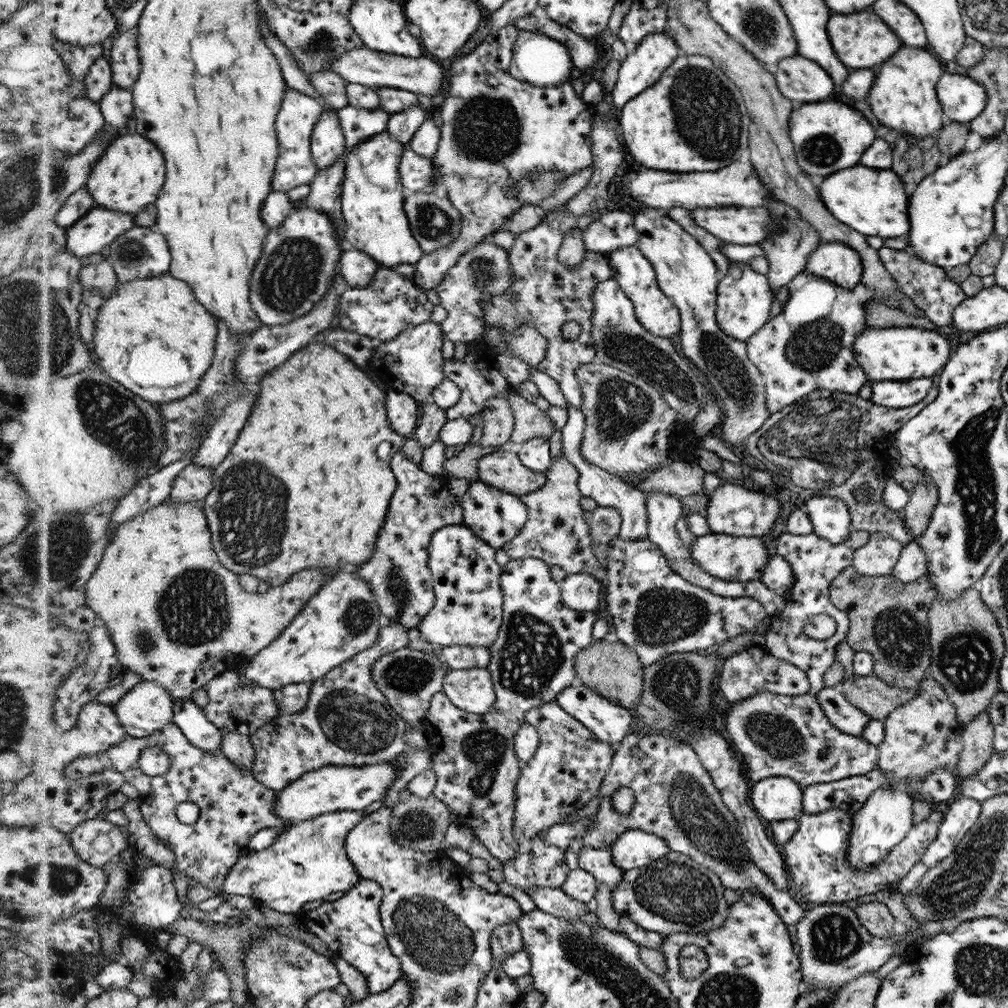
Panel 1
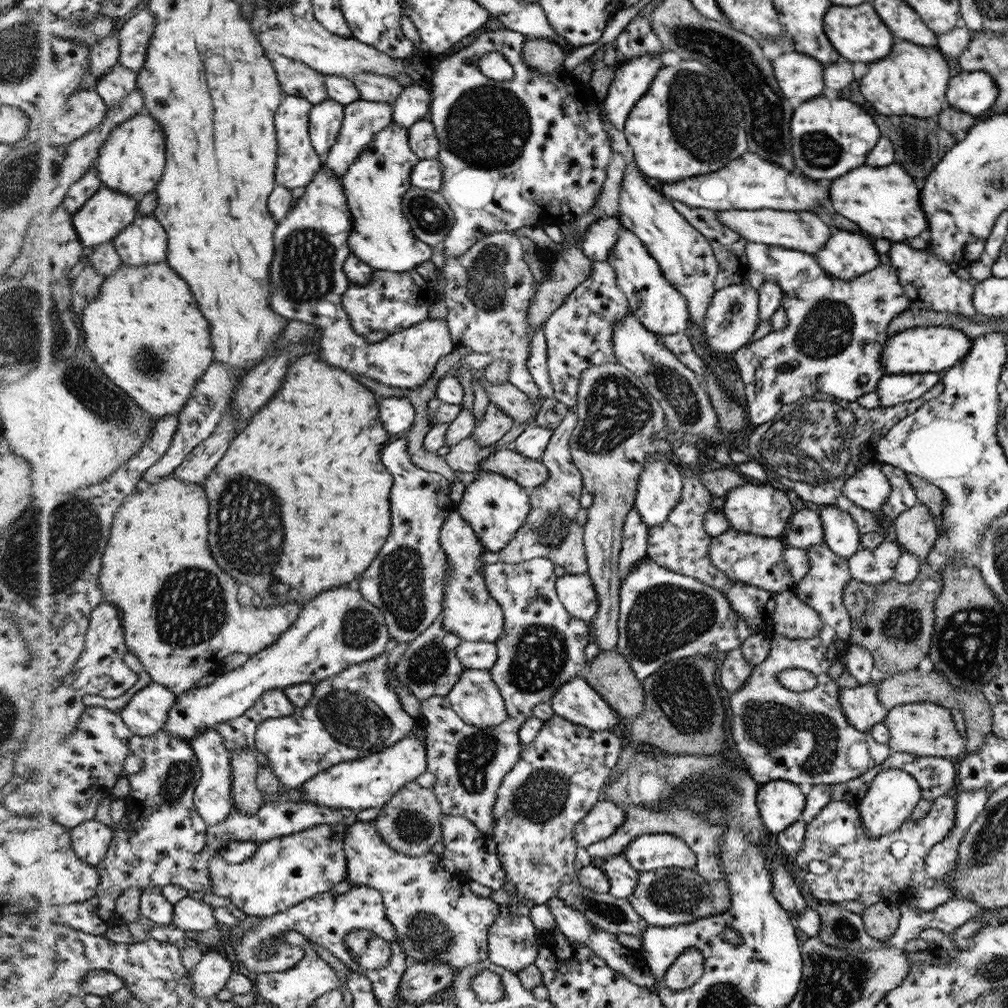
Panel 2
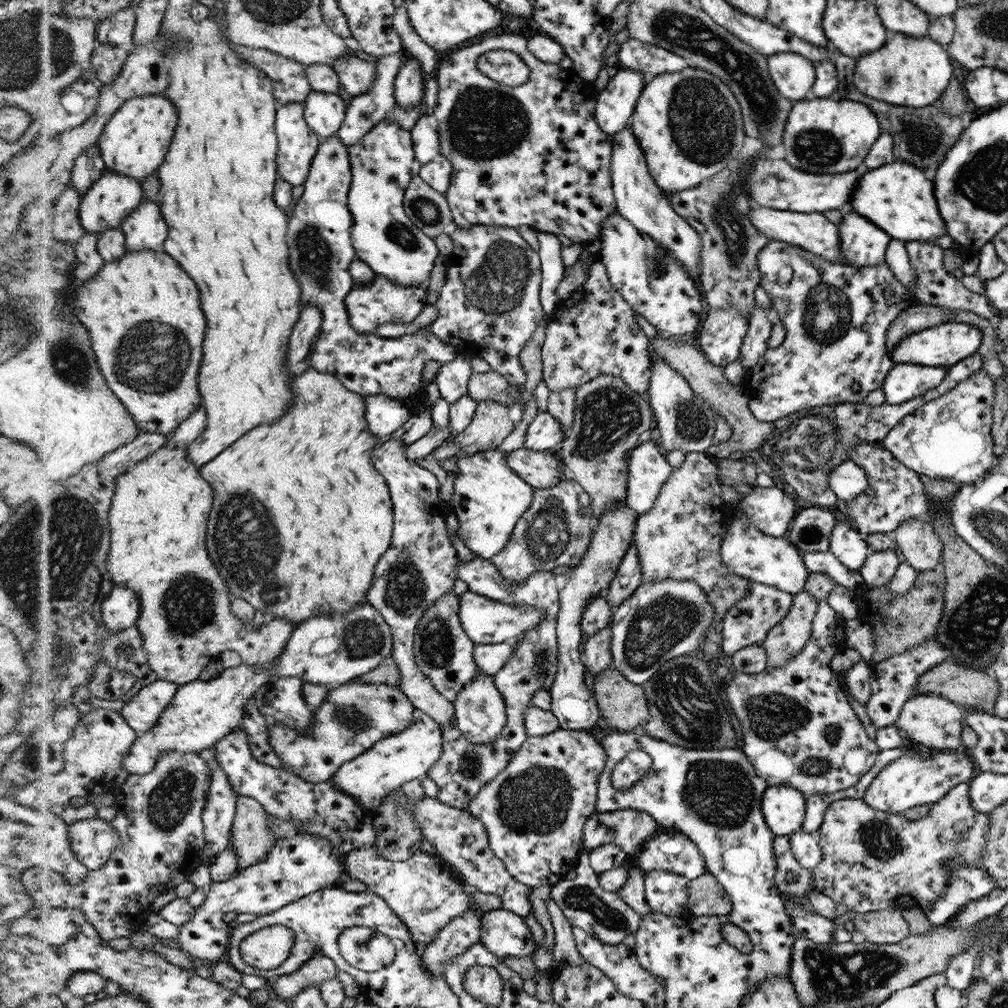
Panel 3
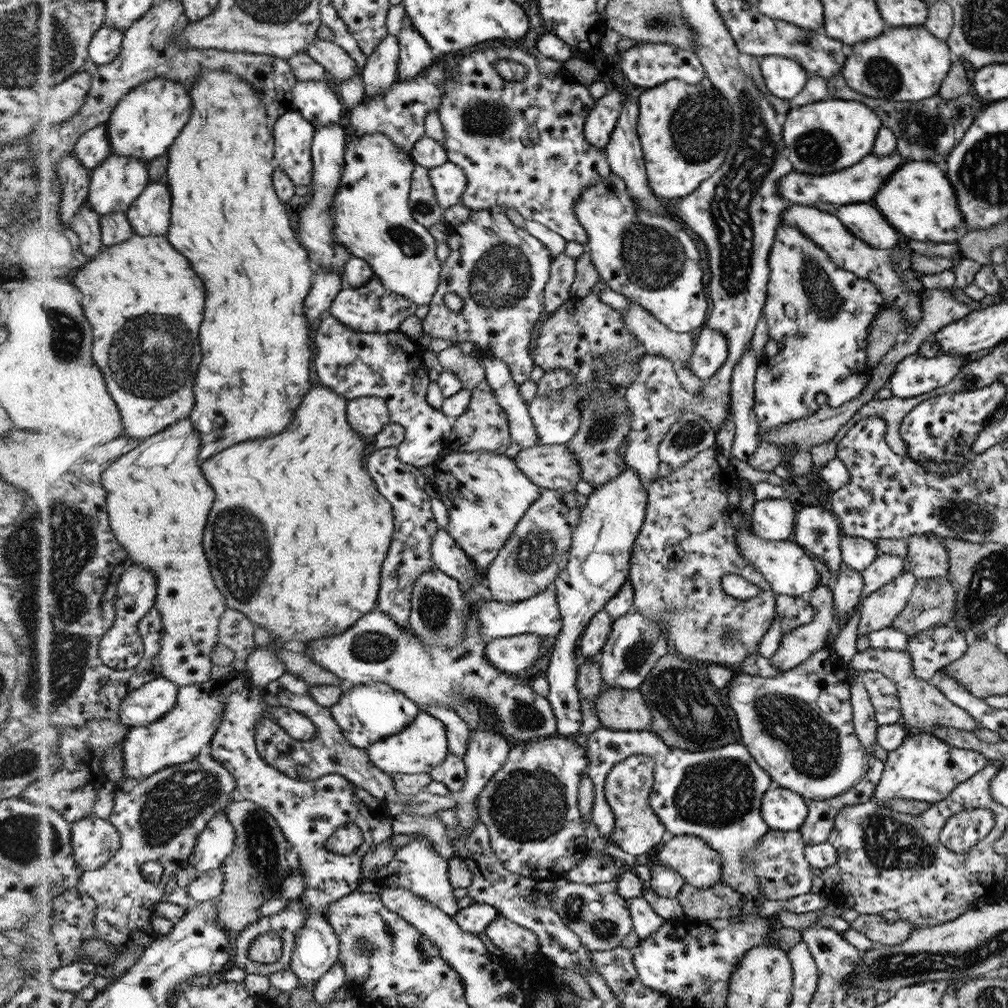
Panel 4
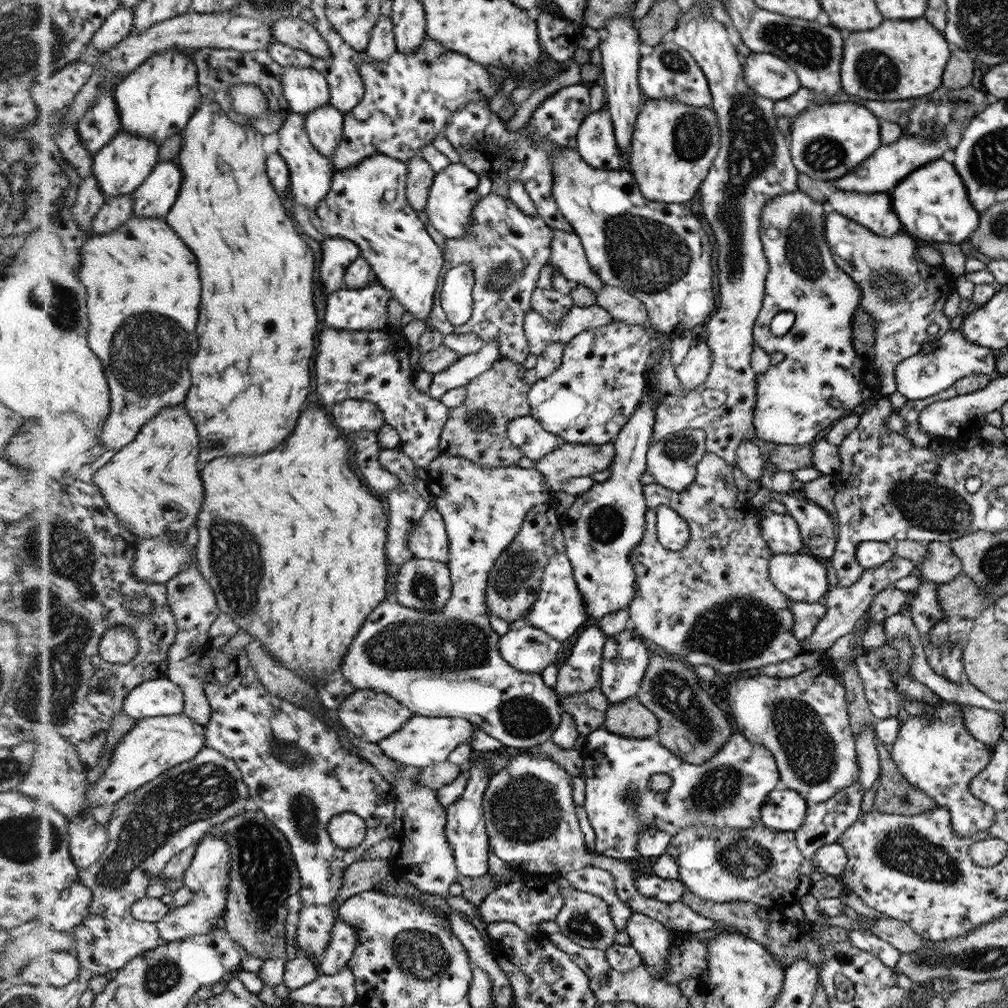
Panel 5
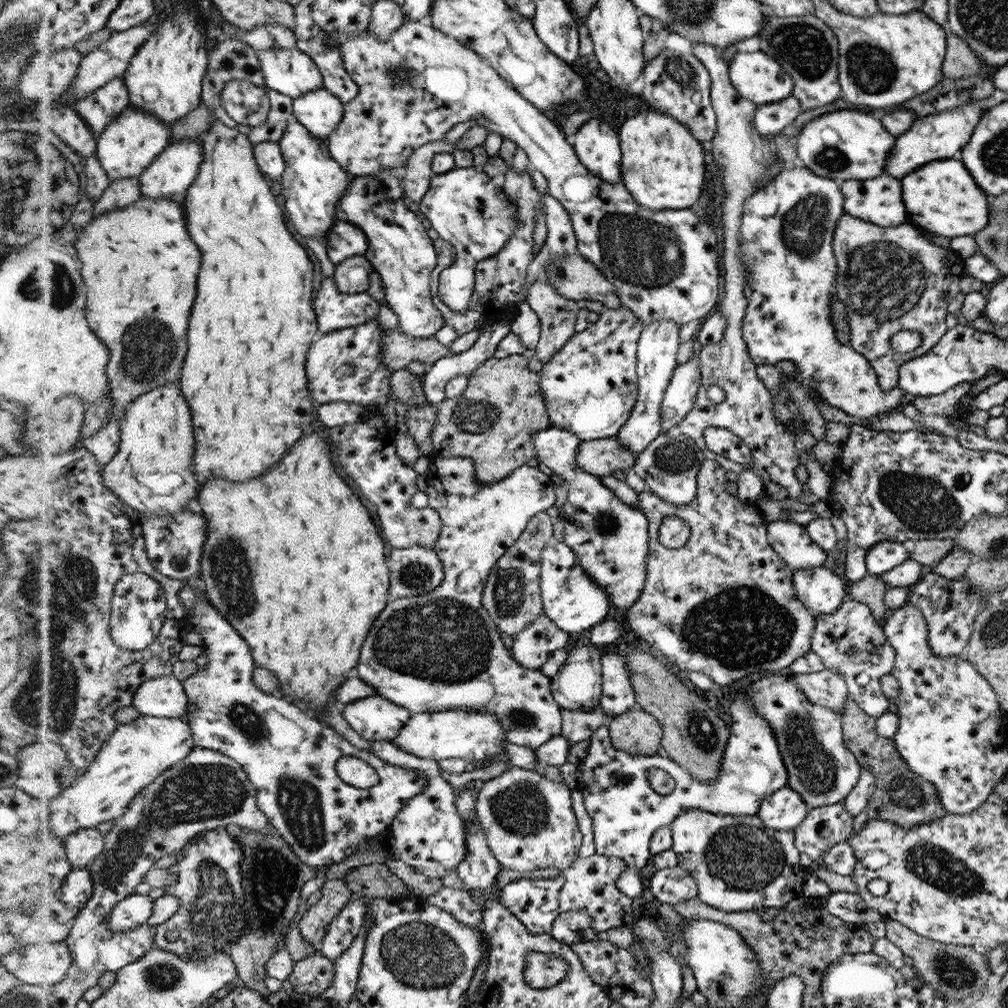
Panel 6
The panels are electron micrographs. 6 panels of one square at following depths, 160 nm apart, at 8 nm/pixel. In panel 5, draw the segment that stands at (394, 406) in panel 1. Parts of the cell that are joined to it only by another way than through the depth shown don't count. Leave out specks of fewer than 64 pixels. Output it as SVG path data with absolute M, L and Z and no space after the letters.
M343 401L328 409L346 432L376 432L386 423L379 408L367 401Z

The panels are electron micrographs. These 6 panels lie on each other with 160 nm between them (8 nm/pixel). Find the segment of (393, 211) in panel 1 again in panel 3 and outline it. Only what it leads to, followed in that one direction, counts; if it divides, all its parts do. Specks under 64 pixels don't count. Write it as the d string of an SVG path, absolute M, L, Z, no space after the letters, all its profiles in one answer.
M380 122L359 144L347 147L351 159L351 188L348 203L353 214L353 238L358 258L374 273L404 288L430 286L432 270L440 262L436 238L424 234L408 218L403 207L405 190L419 174L422 163L416 158L411 131L397 122Z

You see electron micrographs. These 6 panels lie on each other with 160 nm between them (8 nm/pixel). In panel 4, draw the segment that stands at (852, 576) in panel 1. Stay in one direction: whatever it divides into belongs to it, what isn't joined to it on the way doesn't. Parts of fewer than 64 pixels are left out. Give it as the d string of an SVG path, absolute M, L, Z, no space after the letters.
M949 577L917 579L913 594L907 605L898 613L897 618L893 618L891 627L894 630L898 628L911 638L936 626L951 624L956 604L958 604L958 592L954 590L954 584Z

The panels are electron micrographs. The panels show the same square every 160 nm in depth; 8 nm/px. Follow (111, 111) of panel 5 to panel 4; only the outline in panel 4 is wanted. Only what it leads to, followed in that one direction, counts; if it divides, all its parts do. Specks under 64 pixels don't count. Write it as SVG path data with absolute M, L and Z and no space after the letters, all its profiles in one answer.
M103 124L88 131L76 147L75 154L86 167L94 169L102 166L113 155L113 146L109 137L109 126Z

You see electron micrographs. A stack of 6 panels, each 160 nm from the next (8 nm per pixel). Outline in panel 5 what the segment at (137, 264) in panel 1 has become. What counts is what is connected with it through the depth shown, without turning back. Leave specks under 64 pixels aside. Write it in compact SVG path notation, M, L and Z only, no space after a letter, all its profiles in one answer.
M178 160L162 161L133 195L135 216L166 218L183 189L184 173Z

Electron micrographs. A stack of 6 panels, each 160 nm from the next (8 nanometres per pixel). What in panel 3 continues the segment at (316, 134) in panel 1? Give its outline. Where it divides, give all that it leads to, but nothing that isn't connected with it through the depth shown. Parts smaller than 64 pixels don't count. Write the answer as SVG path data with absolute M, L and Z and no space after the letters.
M313 91L303 102L304 115L320 139L328 138L342 128L348 105L345 95Z

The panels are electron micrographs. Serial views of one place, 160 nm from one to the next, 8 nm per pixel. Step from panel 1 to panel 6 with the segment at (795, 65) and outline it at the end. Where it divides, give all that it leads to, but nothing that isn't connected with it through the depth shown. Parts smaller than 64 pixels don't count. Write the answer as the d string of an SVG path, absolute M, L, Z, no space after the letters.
M764 51L737 52L728 70L739 93L758 105L783 101L793 93L792 75Z

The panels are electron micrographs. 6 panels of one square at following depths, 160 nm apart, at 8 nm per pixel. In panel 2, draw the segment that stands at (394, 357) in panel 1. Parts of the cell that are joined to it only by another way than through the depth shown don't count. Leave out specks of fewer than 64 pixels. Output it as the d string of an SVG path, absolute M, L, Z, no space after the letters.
M323 161L311 184L306 186L304 195L294 202L286 220L279 221L279 227L276 229L276 258L272 264L272 285L276 289L276 294L272 294L272 309L290 321L302 321L316 326L321 359L332 366L340 367L350 374L364 374L366 378L386 386L416 388L431 377L440 358L448 356L456 348L455 342L451 339L445 319L427 319L419 322L419 325L388 335L377 346L368 344L364 336L356 334L343 306L343 296L351 284L346 272L343 271L343 266L347 258L354 254L350 247L350 234L353 228L354 219L347 205L347 195L341 178L336 178L331 170L327 170Z

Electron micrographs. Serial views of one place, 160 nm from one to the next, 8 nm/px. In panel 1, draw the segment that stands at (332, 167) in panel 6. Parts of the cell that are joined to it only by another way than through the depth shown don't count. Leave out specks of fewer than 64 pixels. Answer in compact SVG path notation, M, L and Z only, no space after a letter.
M287 89L283 109L277 118L281 155L279 156L278 168L275 171L274 191L287 193L301 184L310 185L314 180L314 176L319 170L315 165L314 156L311 154L311 134L324 111L322 102L310 98L302 91Z

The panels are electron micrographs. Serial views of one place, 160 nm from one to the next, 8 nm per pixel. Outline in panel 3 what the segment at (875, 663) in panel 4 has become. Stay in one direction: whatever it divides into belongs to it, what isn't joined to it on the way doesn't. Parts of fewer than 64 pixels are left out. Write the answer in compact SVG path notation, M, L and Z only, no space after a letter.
M933 692L914 694L904 703L899 719L894 724L905 735L907 743L922 750L946 751L946 748L960 746L960 732L962 732L962 710L958 704L942 698Z

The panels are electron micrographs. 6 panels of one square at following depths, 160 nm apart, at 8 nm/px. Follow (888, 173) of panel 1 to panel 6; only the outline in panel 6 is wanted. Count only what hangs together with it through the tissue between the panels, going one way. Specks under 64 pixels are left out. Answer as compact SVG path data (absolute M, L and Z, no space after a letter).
M960 156L956 160L934 160L902 178L904 202L908 202L908 220L912 224L944 238L975 235L986 228L990 222L990 204L960 160Z

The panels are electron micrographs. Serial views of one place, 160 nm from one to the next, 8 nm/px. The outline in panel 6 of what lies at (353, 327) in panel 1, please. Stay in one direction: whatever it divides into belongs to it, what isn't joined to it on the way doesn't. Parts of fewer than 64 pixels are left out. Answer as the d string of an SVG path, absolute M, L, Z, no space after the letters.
M325 277L322 280L322 288L320 293L316 294L315 311L319 315L320 332L330 333L337 329L350 329L359 325L364 325L364 322L377 318L380 313L380 305L367 292L357 294L344 294L339 291L333 277Z

